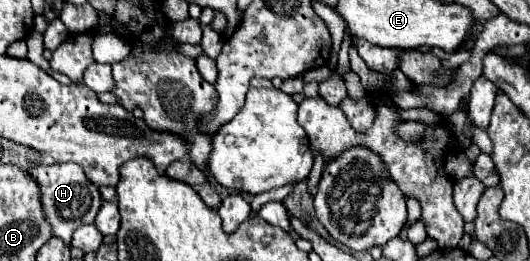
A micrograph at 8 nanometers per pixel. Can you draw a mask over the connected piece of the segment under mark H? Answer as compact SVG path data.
M62 163L62 165L40 165L30 171L30 175L38 181L40 193L42 193L42 211L46 217L46 223L52 227L52 235L60 237L66 245L70 245L70 237L76 227L92 223L96 219L96 213L102 205L102 197L98 193L98 187L90 183L76 163Z

